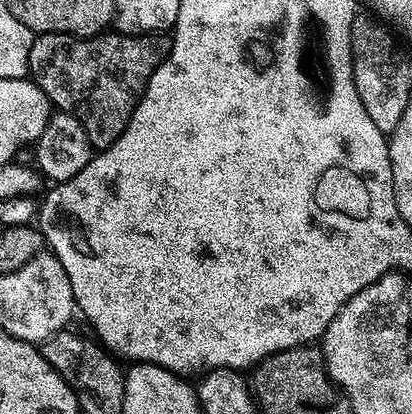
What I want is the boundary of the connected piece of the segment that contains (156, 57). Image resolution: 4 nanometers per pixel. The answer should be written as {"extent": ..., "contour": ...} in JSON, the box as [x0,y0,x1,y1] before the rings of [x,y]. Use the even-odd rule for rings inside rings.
{"extent":[28,32,171,152],"contour":[[[105,32],[92,38],[79,38],[73,34],[37,34],[30,48],[28,73],[57,111],[72,114],[79,120],[93,151],[99,152],[122,136],[150,76],[154,76],[157,68],[168,59],[171,50],[169,35],[164,32]]]}

